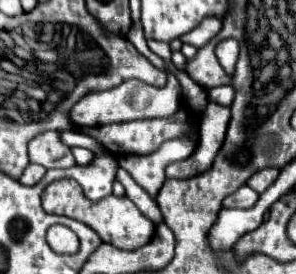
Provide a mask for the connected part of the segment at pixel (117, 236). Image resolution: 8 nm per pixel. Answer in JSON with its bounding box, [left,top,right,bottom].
[41,179,151,251]

